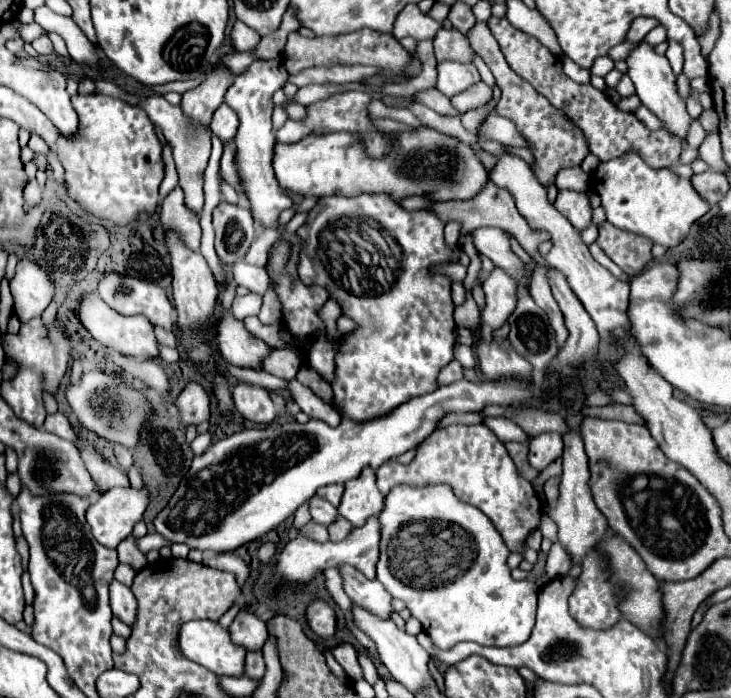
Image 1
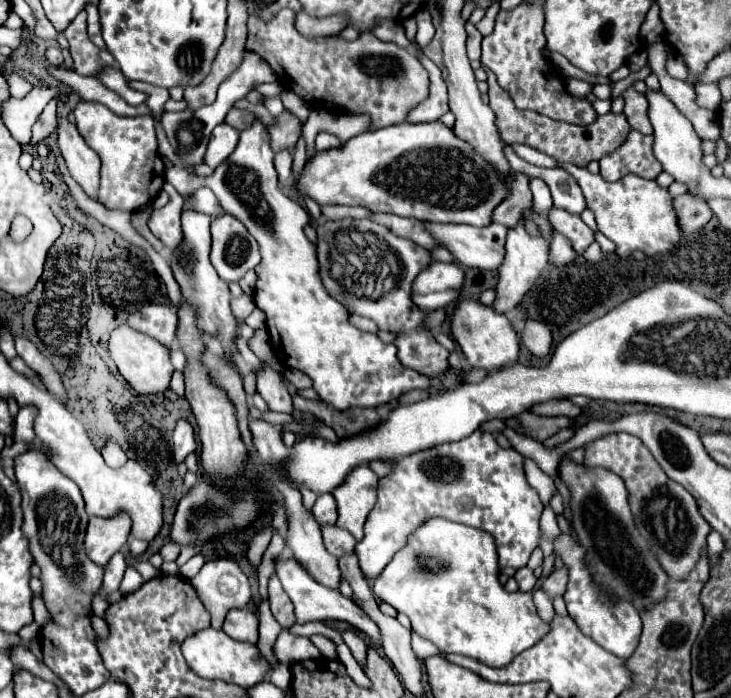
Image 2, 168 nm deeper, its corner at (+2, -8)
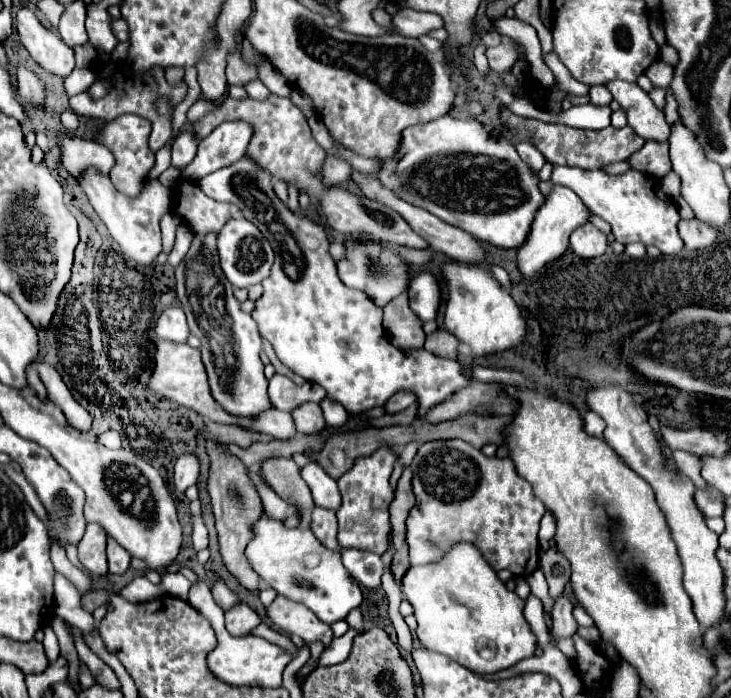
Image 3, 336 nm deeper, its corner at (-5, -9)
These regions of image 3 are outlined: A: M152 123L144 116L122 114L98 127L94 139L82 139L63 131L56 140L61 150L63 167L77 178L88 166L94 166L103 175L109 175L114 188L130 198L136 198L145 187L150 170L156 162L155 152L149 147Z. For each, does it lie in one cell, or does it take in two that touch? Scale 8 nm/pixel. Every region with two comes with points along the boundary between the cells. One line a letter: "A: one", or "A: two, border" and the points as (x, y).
A: two, border (92, 139), (103, 144), (113, 156), (114, 162), (108, 172), (109, 174)

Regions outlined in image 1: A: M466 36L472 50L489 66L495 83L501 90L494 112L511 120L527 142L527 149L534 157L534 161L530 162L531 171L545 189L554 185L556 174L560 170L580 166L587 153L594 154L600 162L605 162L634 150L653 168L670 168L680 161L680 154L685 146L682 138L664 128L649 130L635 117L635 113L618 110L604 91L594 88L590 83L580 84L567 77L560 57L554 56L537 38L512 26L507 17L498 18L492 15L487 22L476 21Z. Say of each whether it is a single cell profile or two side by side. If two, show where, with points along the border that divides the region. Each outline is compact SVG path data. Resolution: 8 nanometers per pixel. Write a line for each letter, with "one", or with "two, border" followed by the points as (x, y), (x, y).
A: two, border (487, 22), (489, 31), (497, 42), (506, 63), (580, 130), (589, 152)

